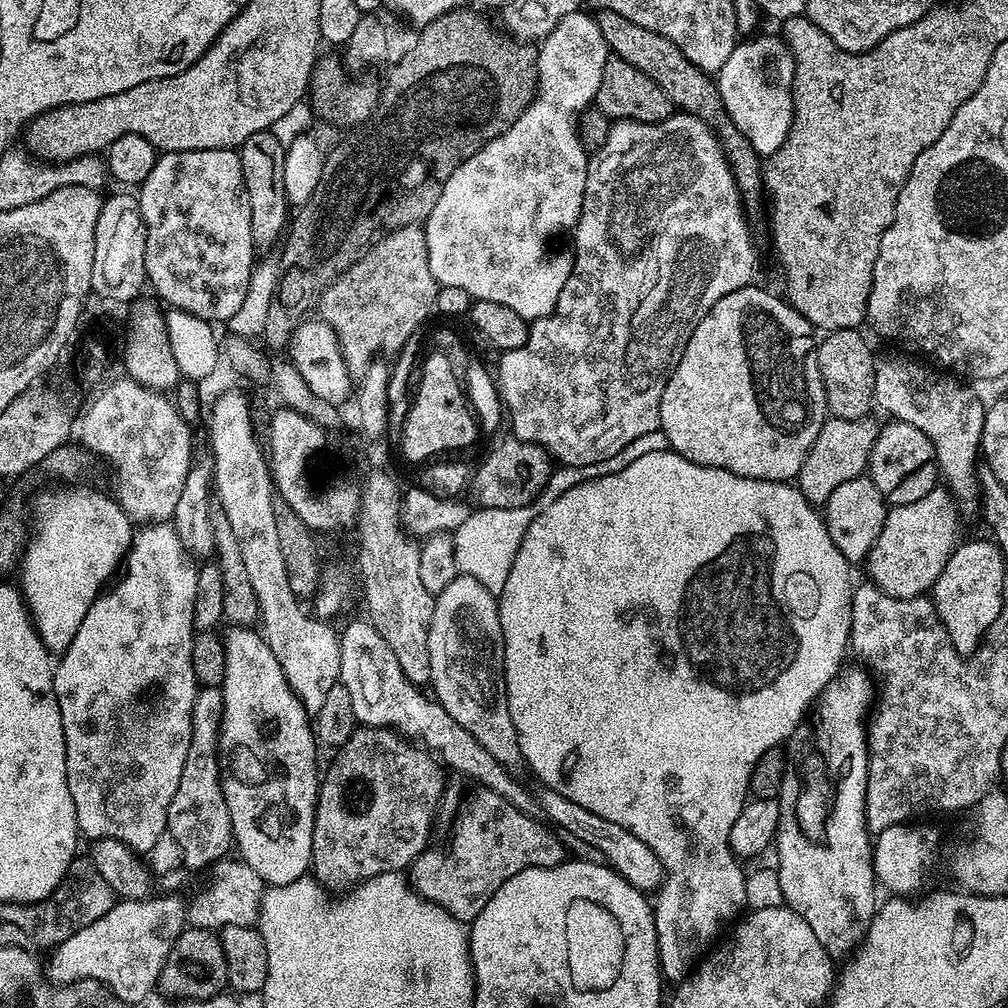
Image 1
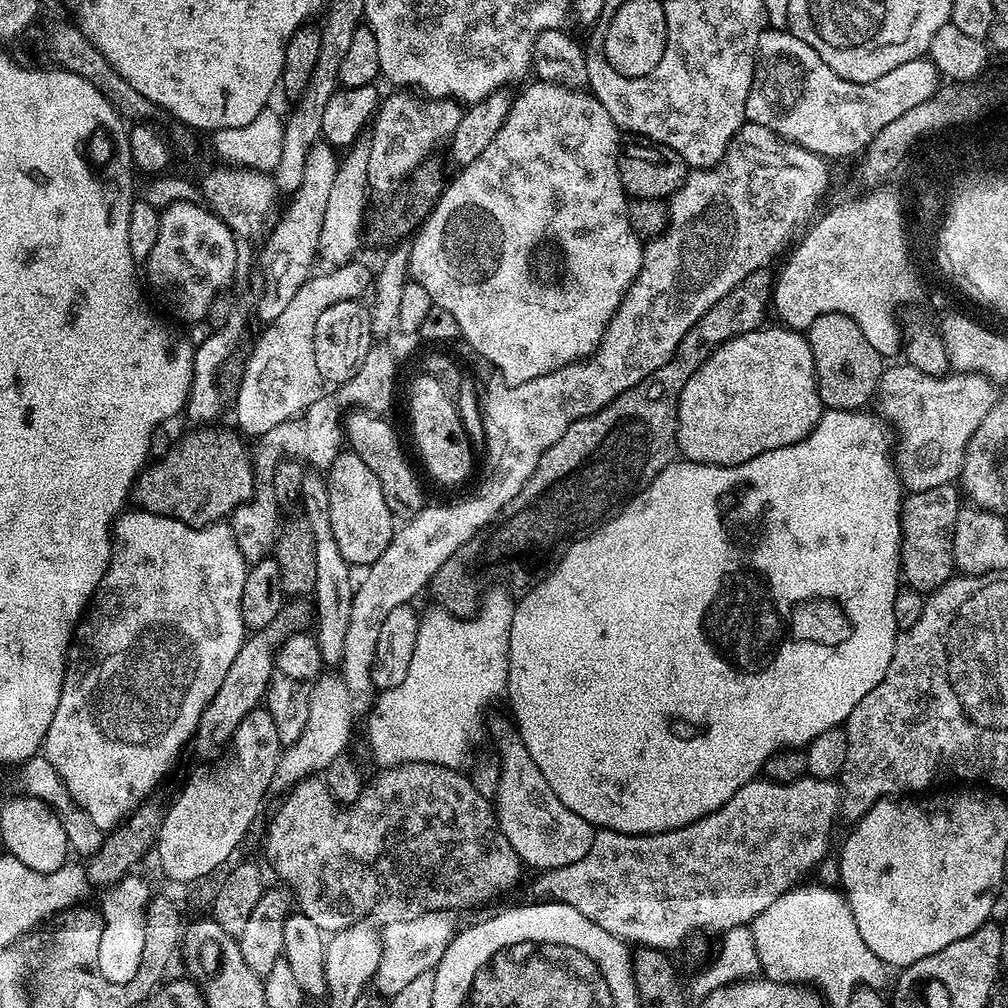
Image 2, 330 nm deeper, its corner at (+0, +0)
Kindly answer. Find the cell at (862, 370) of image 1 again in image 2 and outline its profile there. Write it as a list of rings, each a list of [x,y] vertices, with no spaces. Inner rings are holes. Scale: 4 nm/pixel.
[[[822,314],[806,329],[808,345],[814,358],[816,385],[820,403],[825,409],[846,410],[855,412],[863,409],[868,399],[877,395],[880,387],[880,376],[886,367],[885,357],[870,346],[866,334],[846,314]]]

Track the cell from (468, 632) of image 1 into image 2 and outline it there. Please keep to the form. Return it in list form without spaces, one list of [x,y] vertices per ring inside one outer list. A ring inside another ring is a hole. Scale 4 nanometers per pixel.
[[[496,720],[493,724],[491,721],[490,732],[500,739],[500,776],[498,772],[494,784],[496,820],[521,861],[535,870],[547,870],[570,866],[570,862],[586,858],[586,850],[590,850],[592,845],[593,824],[574,814],[574,810],[570,810],[570,806],[566,806],[558,794],[550,790],[550,782],[542,778],[542,770],[534,766],[530,750],[526,750],[520,741],[520,733],[509,721],[508,724],[504,720]]]

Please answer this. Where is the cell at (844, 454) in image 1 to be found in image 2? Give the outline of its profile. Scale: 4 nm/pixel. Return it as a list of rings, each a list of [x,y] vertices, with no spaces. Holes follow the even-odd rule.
[[[907,362],[899,363],[893,368],[892,365],[885,367],[880,376],[878,412],[894,429],[895,439],[896,436],[900,439],[900,456],[898,452],[900,483],[909,493],[914,493],[959,481],[970,438],[976,433],[978,426],[982,426],[982,418],[990,414],[990,410],[997,402],[997,385],[977,372],[953,371],[946,376],[931,376],[922,370],[914,370],[914,366],[910,366]]]

